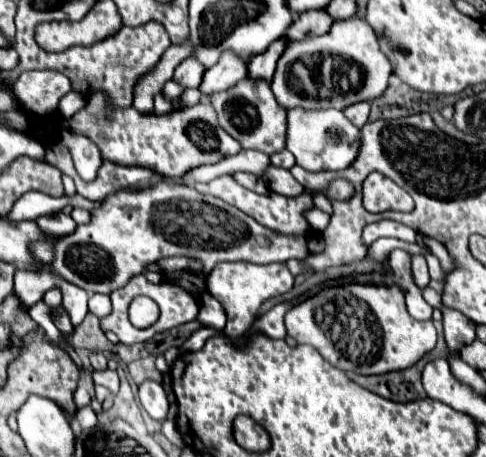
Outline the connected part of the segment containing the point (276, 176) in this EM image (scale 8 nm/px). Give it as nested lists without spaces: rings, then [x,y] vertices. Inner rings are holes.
[[[270,165],[264,173],[264,183],[266,187],[274,189],[276,193],[282,193],[282,195],[300,195],[304,189],[302,185],[290,175],[288,169],[280,169],[280,167],[274,167]]]

